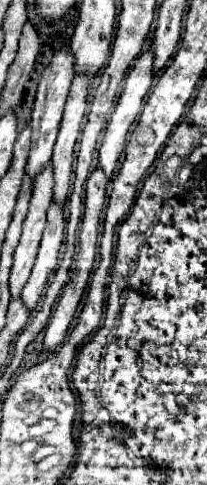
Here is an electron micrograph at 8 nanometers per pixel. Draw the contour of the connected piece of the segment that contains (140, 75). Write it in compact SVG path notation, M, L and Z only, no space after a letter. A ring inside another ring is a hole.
M148 50L132 66L132 70L126 78L126 86L124 86L120 98L118 98L116 110L114 110L114 114L108 120L108 126L106 126L106 134L104 134L104 140L102 140L102 146L100 146L100 168L106 174L106 178L112 178L112 174L114 174L114 168L116 168L116 164L118 164L122 152L124 152L126 136L130 132L130 126L134 124L134 120L142 112L142 104L144 104L144 98L146 98L150 86L152 86L152 76L150 76L150 50Z

